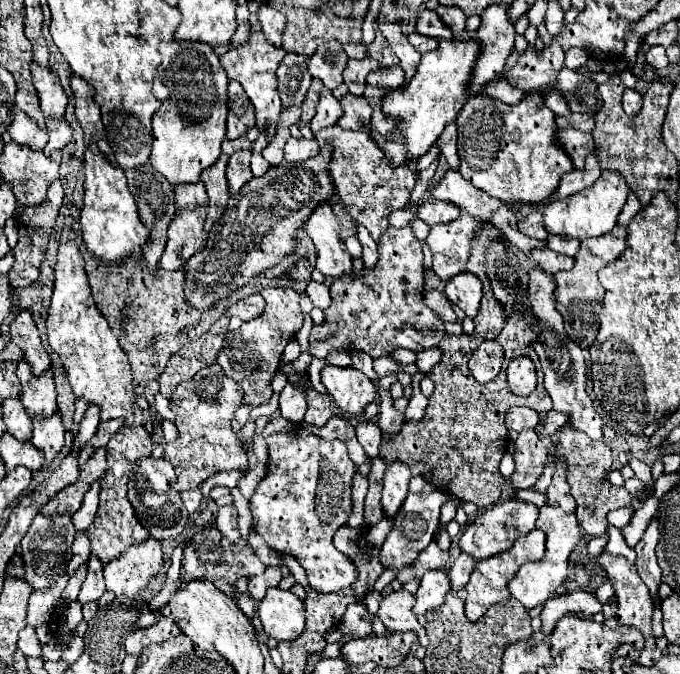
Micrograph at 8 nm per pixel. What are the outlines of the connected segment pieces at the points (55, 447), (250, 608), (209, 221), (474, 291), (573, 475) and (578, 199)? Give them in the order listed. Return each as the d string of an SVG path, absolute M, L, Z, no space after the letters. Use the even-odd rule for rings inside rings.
M56 412L48 420L36 420L34 432L30 440L38 450L44 452L44 470L50 468L52 460L58 456L58 452L64 446L64 426L60 420L60 414Z
M235 585L232 587L232 592L236 593L237 605L250 619L253 618L255 614L254 600L246 595L243 595Z
M222 154L220 160L212 168L204 170L204 174L202 174L202 182L204 182L206 192L210 196L208 216L206 216L204 225L206 232L210 232L214 222L222 216L222 212L226 208L226 202L228 202L228 182L226 182L226 176L224 176L226 164L228 164L228 158Z
M470 272L450 278L446 284L446 298L452 300L468 318L474 318L482 300L482 282Z
M566 426L566 430L558 432L558 444L556 444L556 456L564 458L568 462L568 484L572 488L572 496L576 500L576 516L584 532L592 536L600 536L608 530L606 514L616 508L630 506L632 496L624 486L612 486L608 482L608 472L612 466L612 452L606 442L594 442L584 432L574 430L572 426Z
M606 170L588 190L582 190L580 194L574 194L564 200L556 200L556 202L548 204L542 210L544 226L548 228L550 234L564 234L564 236L578 238L578 240L602 236L616 226L618 214L620 214L622 206L626 204L628 192L630 192L630 188L628 188L624 176L620 172Z

